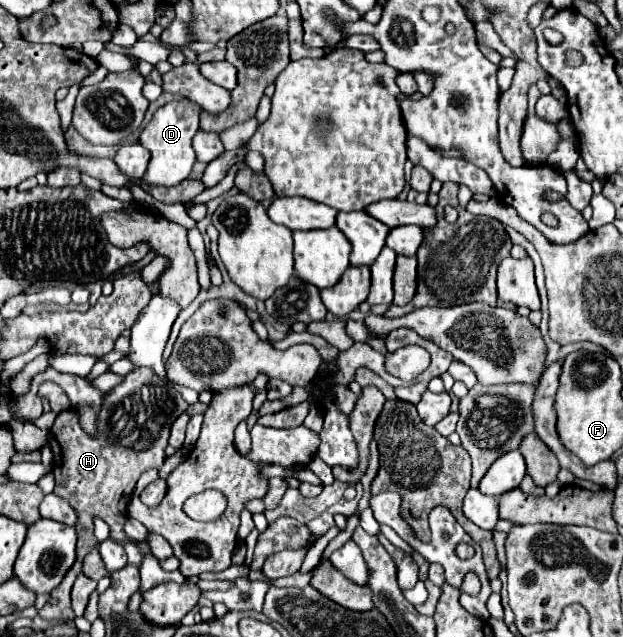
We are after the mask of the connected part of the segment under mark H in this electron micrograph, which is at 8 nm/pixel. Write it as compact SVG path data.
M134 369L130 371L122 383L110 389L104 395L100 413L96 417L96 435L88 435L82 425L76 409L66 409L56 415L56 421L48 433L48 445L54 453L54 475L56 489L54 493L66 499L78 515L74 525L78 533L76 543L76 563L50 593L50 599L40 609L40 617L46 621L75 619L70 607L70 587L80 573L84 555L98 545L94 539L94 517L102 517L110 528L110 538L116 543L126 543L130 537L124 533L124 523L128 517L130 497L134 493L138 477L164 463L164 449L168 445L170 425L178 415L186 411L188 403L180 397L180 393L168 387L152 369Z

